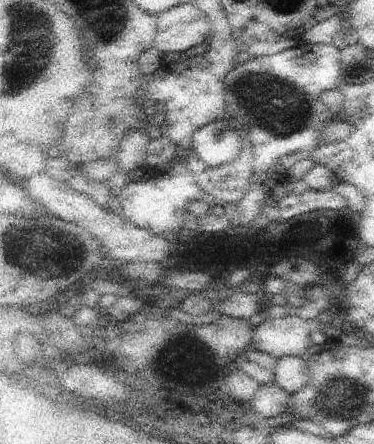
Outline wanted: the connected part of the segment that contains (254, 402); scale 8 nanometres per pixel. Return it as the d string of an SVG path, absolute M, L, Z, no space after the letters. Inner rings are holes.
M260 385L256 396L251 400L252 410L259 416L270 418L288 412L291 394L278 385Z

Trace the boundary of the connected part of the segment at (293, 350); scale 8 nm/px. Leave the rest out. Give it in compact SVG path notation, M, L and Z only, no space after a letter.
M302 317L266 318L252 333L251 345L260 352L280 357L302 357L312 345L307 322Z

